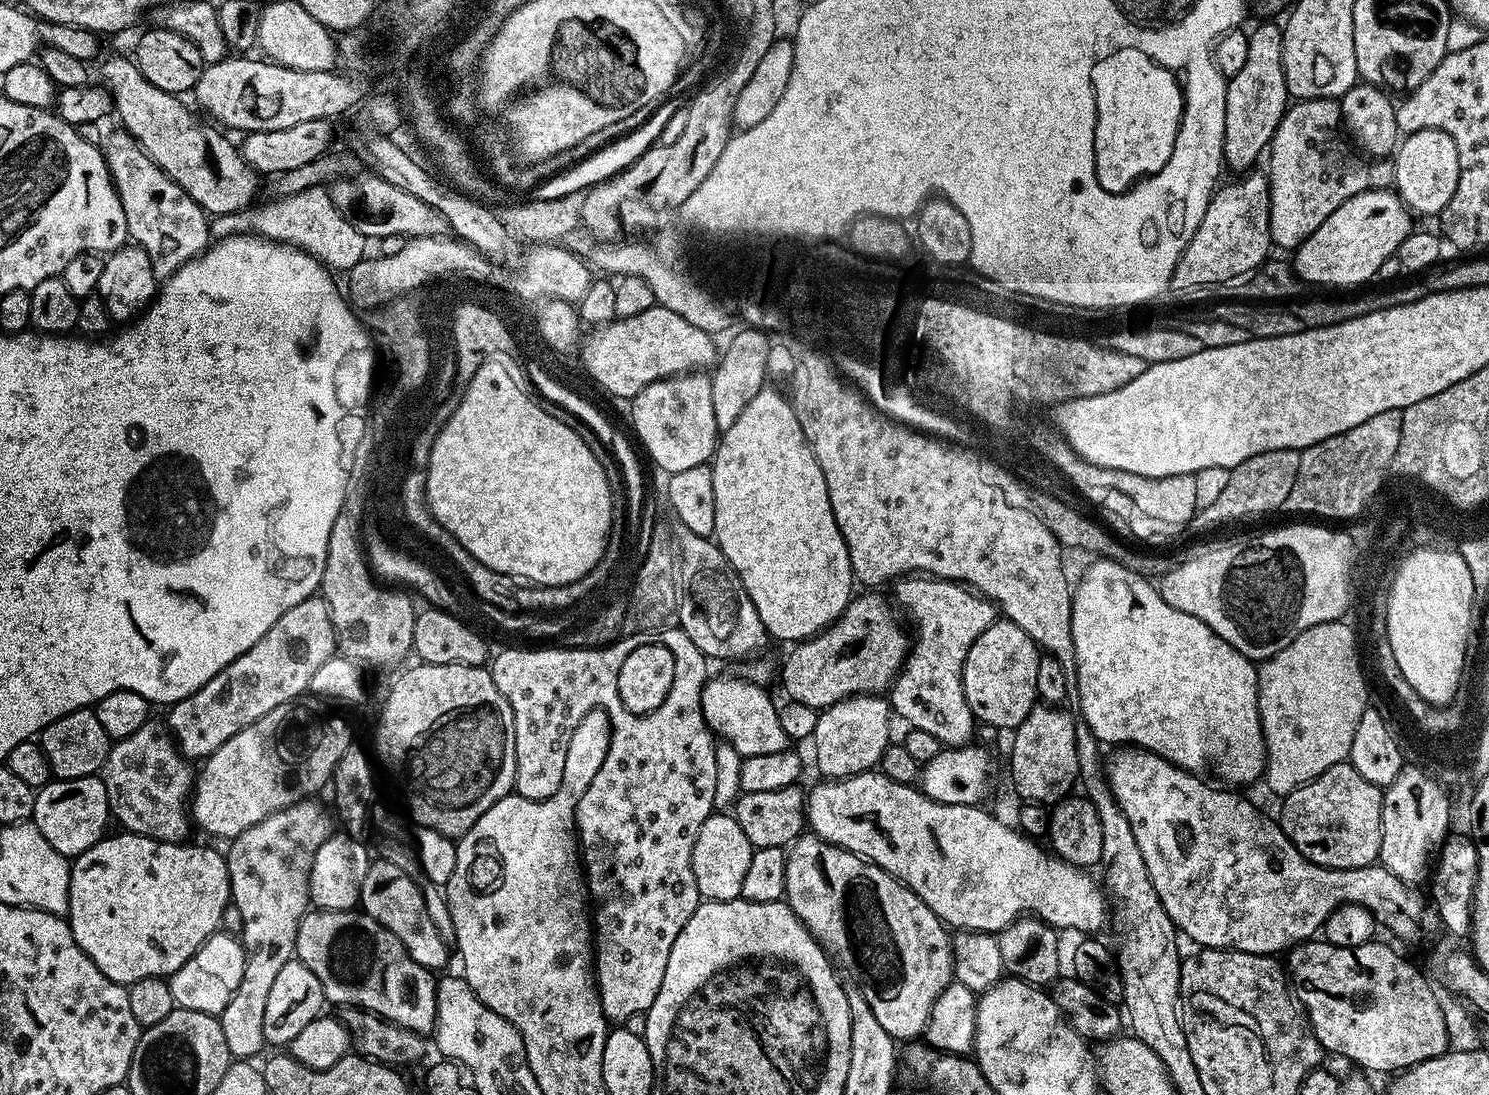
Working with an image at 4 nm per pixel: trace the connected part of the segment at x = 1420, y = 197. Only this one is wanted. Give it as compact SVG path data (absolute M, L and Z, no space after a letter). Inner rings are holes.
M1418 130L1407 133L1399 141L1394 153L1394 163L1396 165L1394 191L1404 201L1408 211L1417 217L1439 217L1440 212L1450 202L1450 198L1454 198L1454 190L1460 177L1458 146L1454 146L1454 138L1442 130Z

